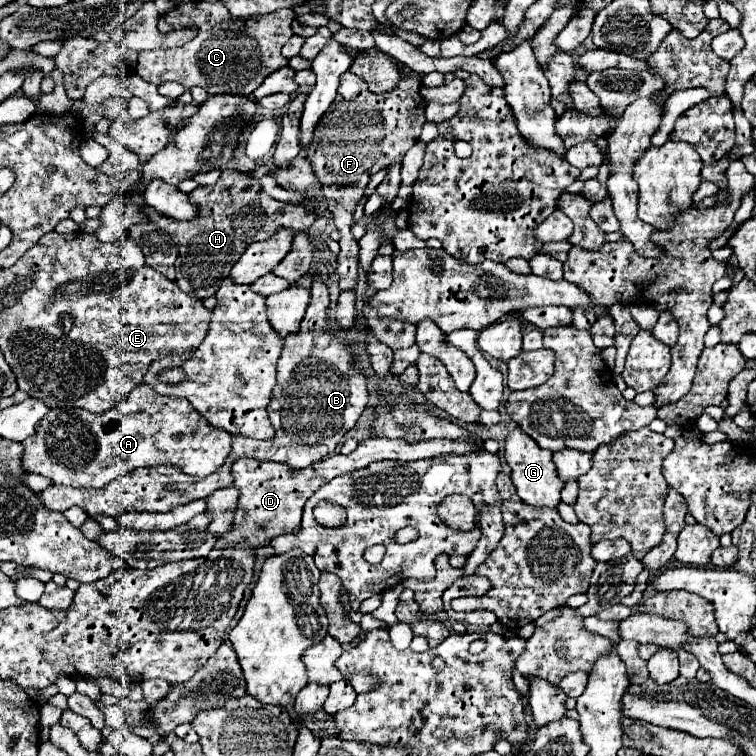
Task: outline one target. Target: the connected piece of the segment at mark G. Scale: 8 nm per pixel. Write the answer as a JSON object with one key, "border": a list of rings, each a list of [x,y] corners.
{"border":[[[516,427],[506,439],[506,463],[512,469],[512,483],[516,487],[518,497],[534,507],[556,507],[560,505],[560,491],[564,481],[558,477],[552,461],[552,451],[540,449],[534,439],[530,439],[520,427]]]}

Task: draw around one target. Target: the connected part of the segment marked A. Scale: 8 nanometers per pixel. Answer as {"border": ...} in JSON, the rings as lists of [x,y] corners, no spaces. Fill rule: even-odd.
{"border":[[[138,385],[122,403],[104,413],[84,409],[50,409],[36,433],[24,443],[22,467],[44,475],[56,485],[104,487],[116,477],[138,467],[172,463],[188,475],[206,477],[220,469],[232,449],[232,437],[212,427],[182,397],[156,393],[150,385]]]}

